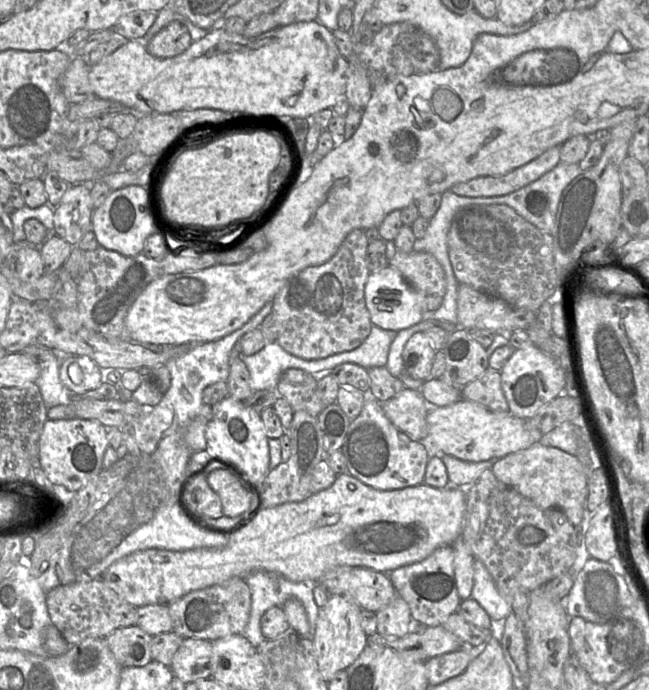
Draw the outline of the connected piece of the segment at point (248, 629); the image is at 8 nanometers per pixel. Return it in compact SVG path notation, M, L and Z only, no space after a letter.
M255 571L245 578L245 582L251 591L251 610L247 626L245 627L242 635L256 648L266 641L261 631L261 617L270 608L274 606L281 606L290 598L298 599L307 614L310 639L315 630L316 621L319 613L319 607L314 601L313 585L307 582L293 582L287 578L268 571Z

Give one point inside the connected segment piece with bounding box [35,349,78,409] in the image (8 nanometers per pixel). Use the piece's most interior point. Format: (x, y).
(53, 392)

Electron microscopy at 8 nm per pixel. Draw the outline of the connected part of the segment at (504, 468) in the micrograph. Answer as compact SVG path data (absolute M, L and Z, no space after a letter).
M534 443L529 448L497 460L491 471L501 483L531 500L541 509L560 509L573 526L582 523L588 495L588 478L576 456L558 448Z

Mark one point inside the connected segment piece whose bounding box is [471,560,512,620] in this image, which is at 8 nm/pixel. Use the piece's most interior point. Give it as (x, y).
(484, 591)

